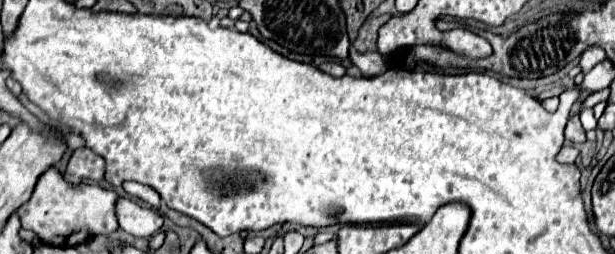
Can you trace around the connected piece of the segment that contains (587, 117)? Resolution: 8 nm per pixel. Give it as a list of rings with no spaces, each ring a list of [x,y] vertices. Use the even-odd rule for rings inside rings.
[[[592,108],[584,109],[580,113],[580,121],[586,131],[597,128],[598,121],[594,116]]]

